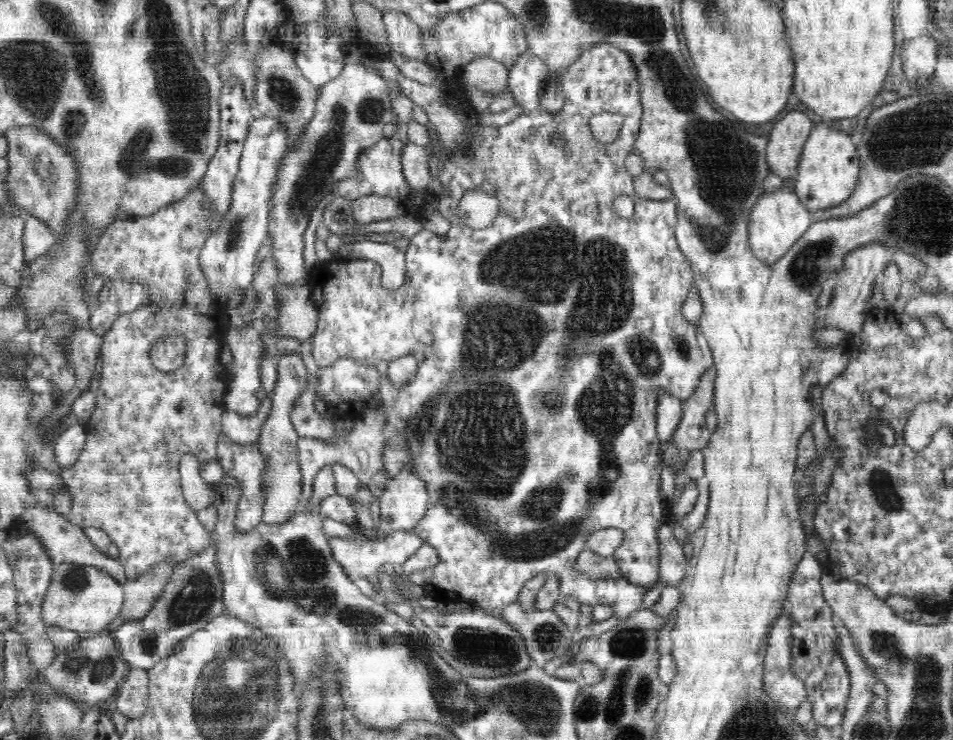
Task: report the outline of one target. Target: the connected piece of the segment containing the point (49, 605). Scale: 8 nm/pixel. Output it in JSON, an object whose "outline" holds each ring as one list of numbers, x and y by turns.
{"outline":[[64,563,53,569,53,578,44,596,41,617,47,626,55,626,89,635,105,632,123,605,123,585,94,566]]}

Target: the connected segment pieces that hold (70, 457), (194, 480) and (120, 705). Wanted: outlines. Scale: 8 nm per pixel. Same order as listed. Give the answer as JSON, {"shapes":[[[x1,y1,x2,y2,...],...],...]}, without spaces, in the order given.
{"shapes":[[[83,424,68,427,56,438,55,456,60,469,68,469,78,462,78,458,86,445,87,429]],[[184,454,180,458,182,494,187,504,197,512,212,506,216,496,212,484,207,483,200,476,201,465,198,458,192,454]],[[142,668,131,670,118,689,116,708,129,720,140,719,147,707,149,676]]]}

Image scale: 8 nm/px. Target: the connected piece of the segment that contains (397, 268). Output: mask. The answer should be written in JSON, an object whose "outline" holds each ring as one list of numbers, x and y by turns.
{"outline":[[360,239,332,253,337,257,340,252,349,252,353,258,364,258,377,262,382,271,380,285,386,290,396,290,405,282,405,253,396,249,394,244,380,244,380,242]]}

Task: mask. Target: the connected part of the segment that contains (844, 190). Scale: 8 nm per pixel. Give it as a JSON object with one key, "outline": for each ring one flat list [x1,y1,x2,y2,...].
{"outline":[[816,124,808,135,797,162,794,192,810,212,827,209,844,202,852,194,858,173,859,157,851,136,824,124]]}

